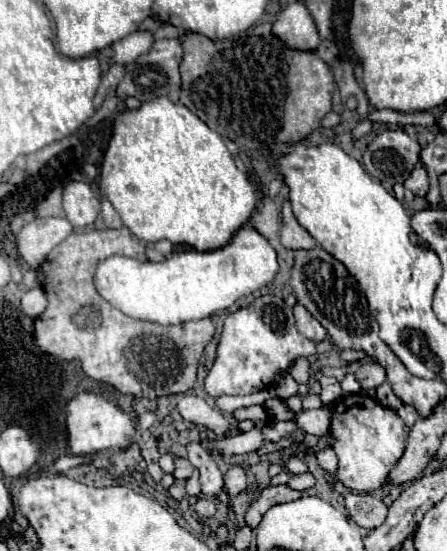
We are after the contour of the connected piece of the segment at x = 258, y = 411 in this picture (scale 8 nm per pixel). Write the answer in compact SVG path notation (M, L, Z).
M253 405L253 407L243 407L233 411L235 419L251 419L255 423L255 427L265 427L267 423L271 423L271 415L265 411L265 407L261 405Z

